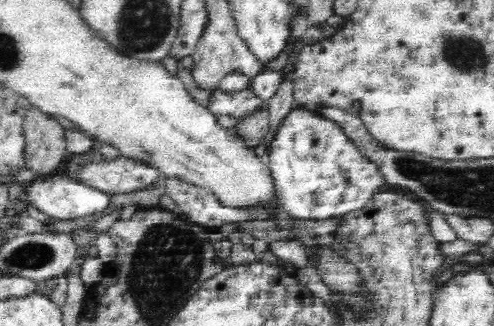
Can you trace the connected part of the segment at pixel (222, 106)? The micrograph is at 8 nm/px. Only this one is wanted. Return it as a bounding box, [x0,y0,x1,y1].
[208,87,269,121]

